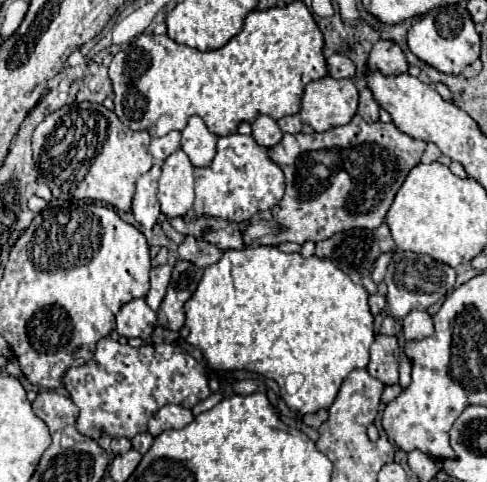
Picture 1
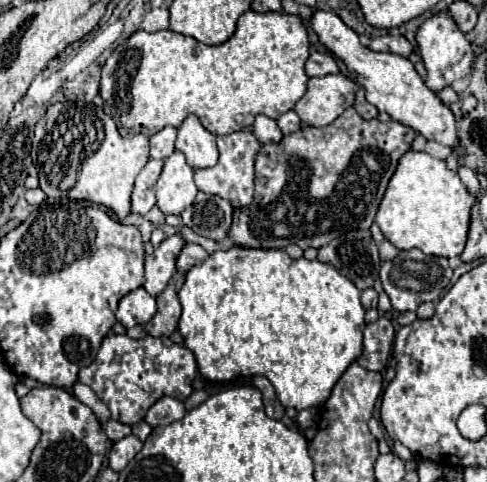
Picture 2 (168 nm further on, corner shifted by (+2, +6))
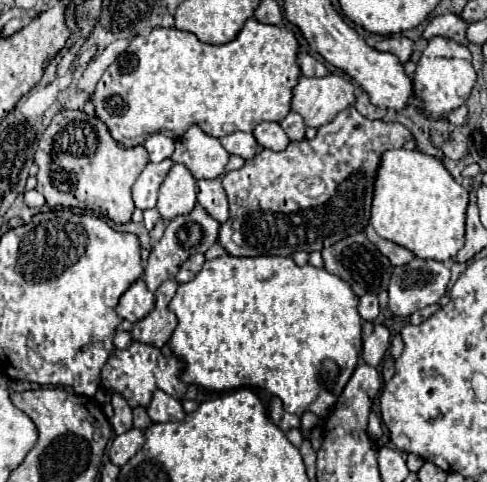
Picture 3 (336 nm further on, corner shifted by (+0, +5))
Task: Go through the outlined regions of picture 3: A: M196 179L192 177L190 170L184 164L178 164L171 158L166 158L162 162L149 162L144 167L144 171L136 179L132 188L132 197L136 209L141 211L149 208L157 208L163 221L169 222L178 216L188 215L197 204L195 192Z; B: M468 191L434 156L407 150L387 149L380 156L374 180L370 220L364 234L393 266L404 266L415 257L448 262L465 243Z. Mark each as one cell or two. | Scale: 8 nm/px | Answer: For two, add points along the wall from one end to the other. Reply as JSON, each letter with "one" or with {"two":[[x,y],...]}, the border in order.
{"A":{"two":[[175,163],[171,166],[159,186],[155,207]]},"B":{"two":[[369,222],[382,237],[409,249],[415,256]]}}

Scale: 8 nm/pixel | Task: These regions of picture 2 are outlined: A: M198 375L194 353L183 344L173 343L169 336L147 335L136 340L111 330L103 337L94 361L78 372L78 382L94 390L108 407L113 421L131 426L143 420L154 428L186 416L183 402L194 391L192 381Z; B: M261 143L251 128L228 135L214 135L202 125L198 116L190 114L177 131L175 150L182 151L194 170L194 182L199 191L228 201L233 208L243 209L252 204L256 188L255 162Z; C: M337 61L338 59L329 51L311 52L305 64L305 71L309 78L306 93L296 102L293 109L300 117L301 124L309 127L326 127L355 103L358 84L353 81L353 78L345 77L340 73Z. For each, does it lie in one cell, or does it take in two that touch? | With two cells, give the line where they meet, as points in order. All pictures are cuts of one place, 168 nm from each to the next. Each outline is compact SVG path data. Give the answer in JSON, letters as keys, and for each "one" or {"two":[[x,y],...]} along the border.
{"A":{"two":[[182,402],[173,396],[164,395],[145,413],[143,419]]},"B":{"two":[[217,136],[217,161],[212,166],[196,168],[194,170]]},"C":{"two":[[339,73],[335,72],[309,78]]}}

